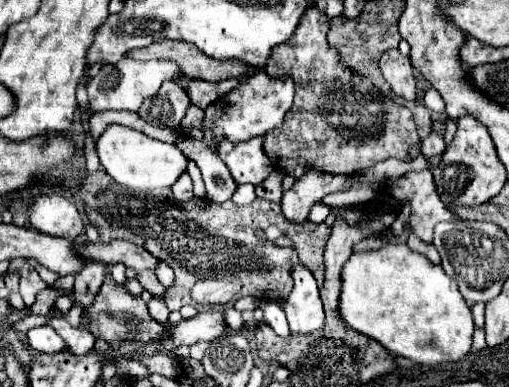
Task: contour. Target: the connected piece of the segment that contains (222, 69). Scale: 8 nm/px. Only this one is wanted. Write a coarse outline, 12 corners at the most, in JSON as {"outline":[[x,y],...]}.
{"outline":[[161,39],[129,51],[133,59],[169,59],[189,79],[211,83],[249,71],[219,63],[191,43]]}

